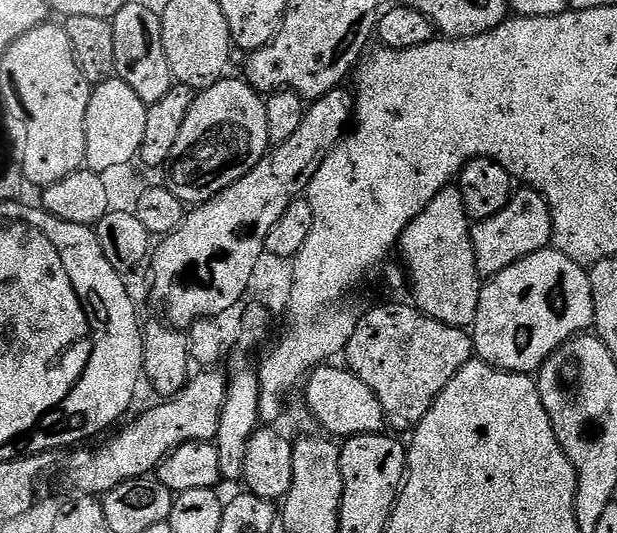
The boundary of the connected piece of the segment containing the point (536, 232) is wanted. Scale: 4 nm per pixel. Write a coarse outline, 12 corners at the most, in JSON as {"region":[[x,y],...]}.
{"region":[[529,186],[471,228],[490,277],[552,246],[553,217]]}

